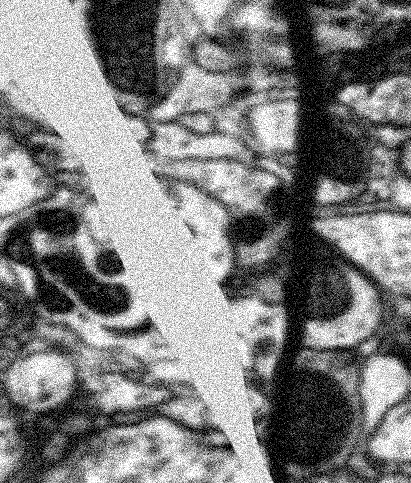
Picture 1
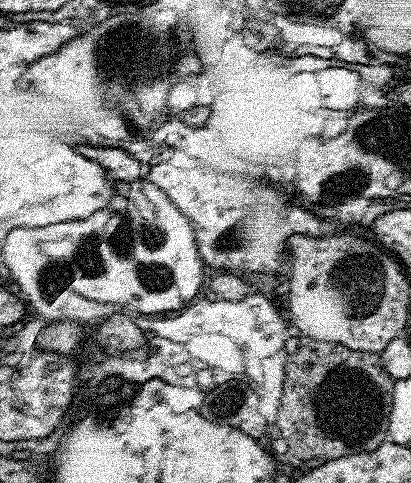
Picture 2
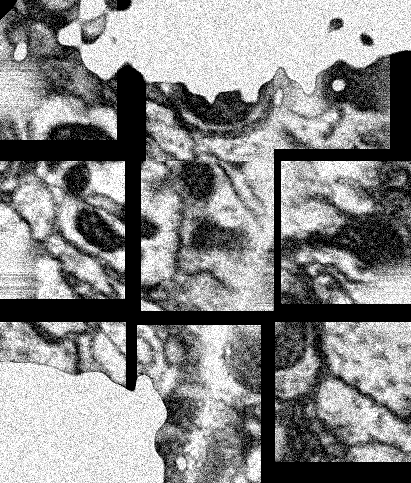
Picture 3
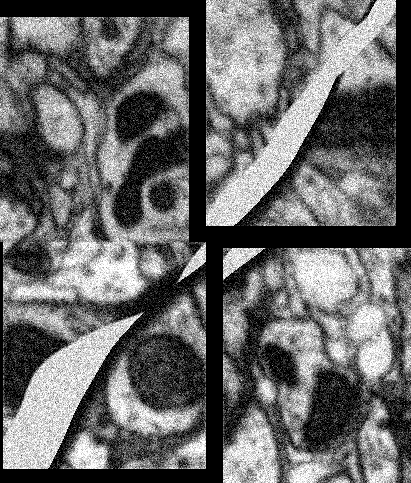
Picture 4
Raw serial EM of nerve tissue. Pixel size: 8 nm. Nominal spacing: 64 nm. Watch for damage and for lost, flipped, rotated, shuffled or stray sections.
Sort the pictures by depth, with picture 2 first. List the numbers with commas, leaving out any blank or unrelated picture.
2, 4, 1, 3

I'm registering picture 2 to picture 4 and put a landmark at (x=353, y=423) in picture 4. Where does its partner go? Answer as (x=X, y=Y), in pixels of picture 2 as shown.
(x=407, y=123)

